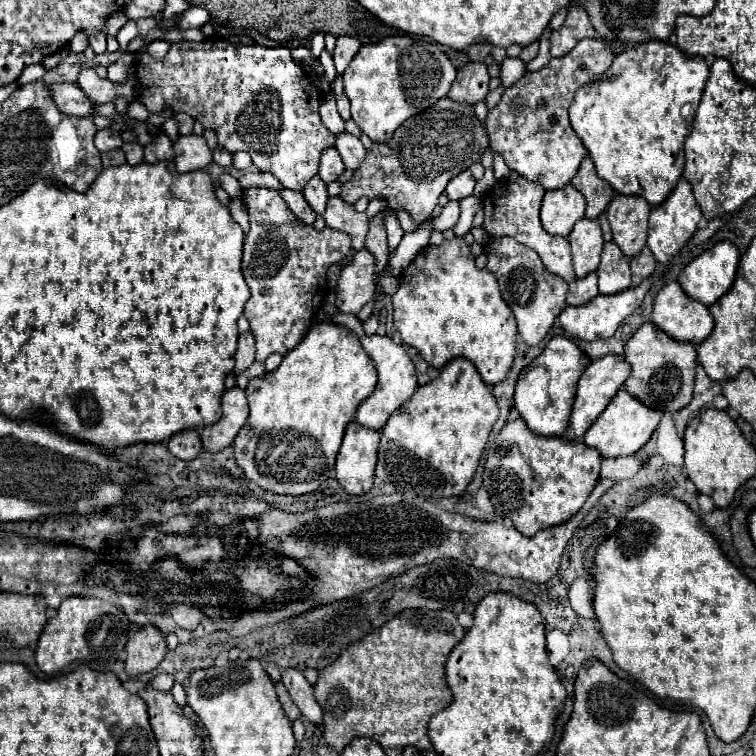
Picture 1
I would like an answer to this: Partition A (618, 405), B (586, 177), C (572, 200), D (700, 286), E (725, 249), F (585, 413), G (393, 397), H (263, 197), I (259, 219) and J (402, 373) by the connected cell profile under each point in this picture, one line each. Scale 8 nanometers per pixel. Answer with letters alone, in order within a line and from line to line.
A
B
C
D E
F
G J
H I

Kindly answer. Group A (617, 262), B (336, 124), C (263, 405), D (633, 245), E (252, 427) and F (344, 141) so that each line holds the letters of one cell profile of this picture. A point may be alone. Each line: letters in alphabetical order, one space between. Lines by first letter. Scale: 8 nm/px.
A
B
C E
D
F

